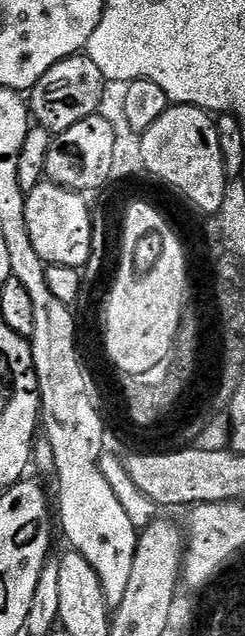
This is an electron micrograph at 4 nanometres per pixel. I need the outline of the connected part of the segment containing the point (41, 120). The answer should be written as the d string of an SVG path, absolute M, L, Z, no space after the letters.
M87 54L73 55L51 68L29 91L27 98L30 115L36 125L56 136L87 116L100 111L107 89L105 77Z

